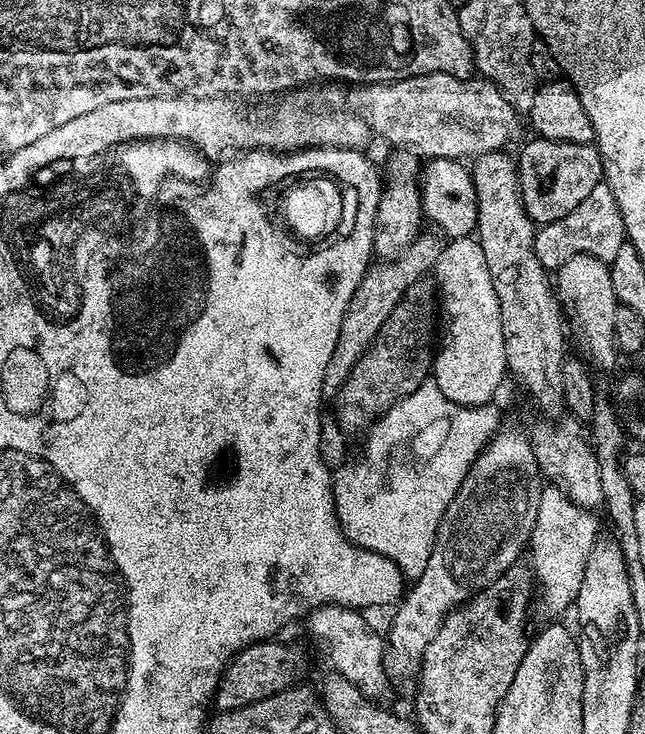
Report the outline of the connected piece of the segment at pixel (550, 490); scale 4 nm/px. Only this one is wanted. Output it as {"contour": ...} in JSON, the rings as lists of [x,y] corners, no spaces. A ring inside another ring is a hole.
{"contour":[[[559,486],[545,487],[540,493],[540,501],[538,502],[538,518],[534,522],[534,530],[532,531],[532,539],[530,541],[530,553],[532,552],[532,564],[530,563],[530,572],[534,577],[535,587],[538,589],[538,600],[540,596],[540,608],[545,612],[546,615],[548,615],[548,618],[559,617],[556,615],[558,615],[559,612],[566,611],[567,608],[569,611],[569,609],[573,607],[578,590],[582,586],[582,574],[586,574],[586,562],[590,558],[592,547],[594,547],[598,539],[598,533],[596,533],[596,520],[588,512],[591,511],[589,511],[587,507],[577,504],[576,501],[573,500],[572,497],[569,496],[568,493]]]}

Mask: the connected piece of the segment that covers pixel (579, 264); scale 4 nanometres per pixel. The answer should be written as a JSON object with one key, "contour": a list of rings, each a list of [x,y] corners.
{"contour":[[[578,254],[568,260],[566,267],[557,268],[554,272],[554,291],[559,301],[567,311],[568,308],[572,311],[585,346],[592,351],[593,358],[600,364],[614,363],[615,354],[617,355],[614,351],[614,337],[618,305],[608,269],[609,265],[605,261]]]}

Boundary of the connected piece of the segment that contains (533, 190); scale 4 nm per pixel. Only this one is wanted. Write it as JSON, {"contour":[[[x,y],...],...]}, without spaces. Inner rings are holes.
{"contour":[[[532,138],[518,155],[522,206],[532,223],[537,226],[566,218],[566,214],[570,214],[570,210],[574,210],[578,202],[589,196],[594,186],[601,184],[603,174],[604,164],[600,161],[600,151],[596,149],[595,143],[579,144]]]}

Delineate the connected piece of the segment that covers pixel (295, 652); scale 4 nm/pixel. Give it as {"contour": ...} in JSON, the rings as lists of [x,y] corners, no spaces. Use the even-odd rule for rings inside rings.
{"contour":[[[280,638],[252,644],[236,653],[228,667],[220,673],[214,708],[217,713],[250,706],[255,700],[270,698],[304,680],[304,652],[296,644],[283,644]]]}

